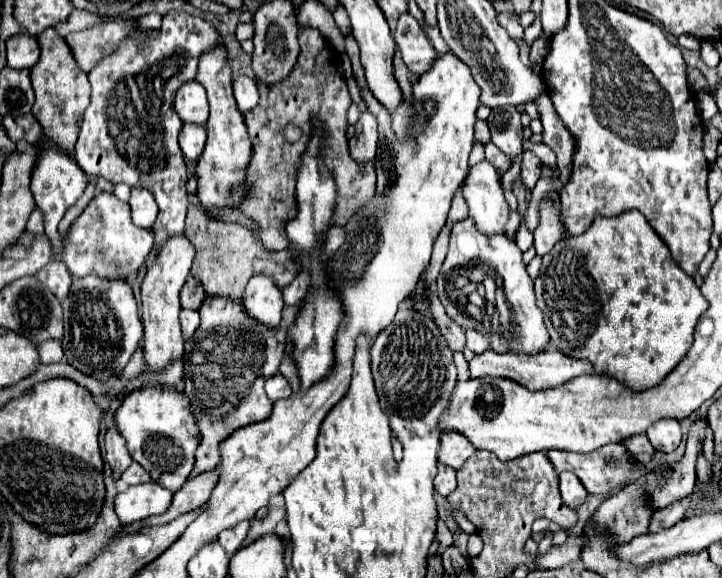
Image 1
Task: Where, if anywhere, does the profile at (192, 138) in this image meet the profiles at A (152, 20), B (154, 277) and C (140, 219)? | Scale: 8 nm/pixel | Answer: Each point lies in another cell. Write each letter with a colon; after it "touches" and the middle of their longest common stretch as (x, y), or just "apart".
A: apart
B: apart
C: apart

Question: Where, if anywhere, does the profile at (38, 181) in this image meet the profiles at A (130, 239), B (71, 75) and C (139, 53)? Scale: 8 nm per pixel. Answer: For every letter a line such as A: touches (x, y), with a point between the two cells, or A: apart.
A: touches (61, 248)
B: touches (59, 149)
C: touches (78, 166)

